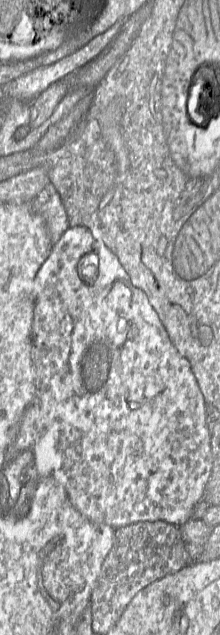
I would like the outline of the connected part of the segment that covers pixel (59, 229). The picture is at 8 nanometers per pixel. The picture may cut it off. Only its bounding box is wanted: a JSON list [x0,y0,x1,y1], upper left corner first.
[31,182,70,246]

